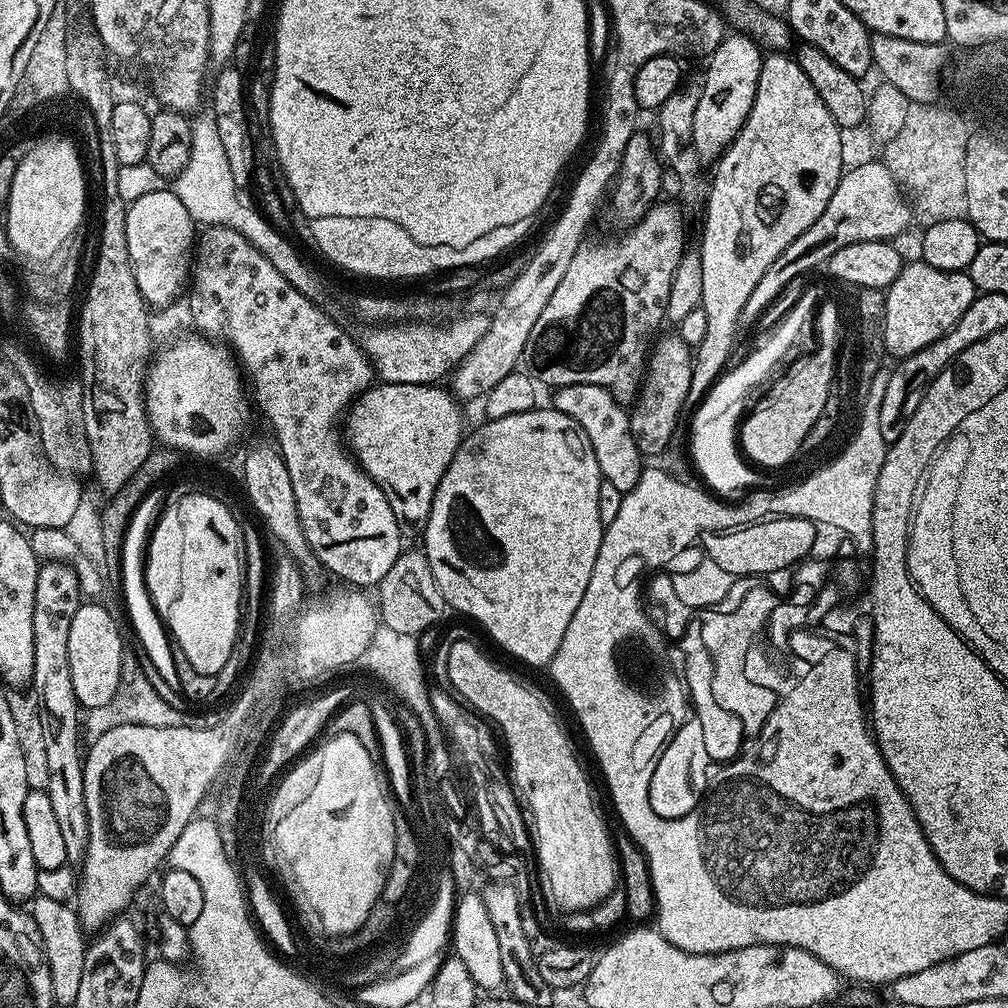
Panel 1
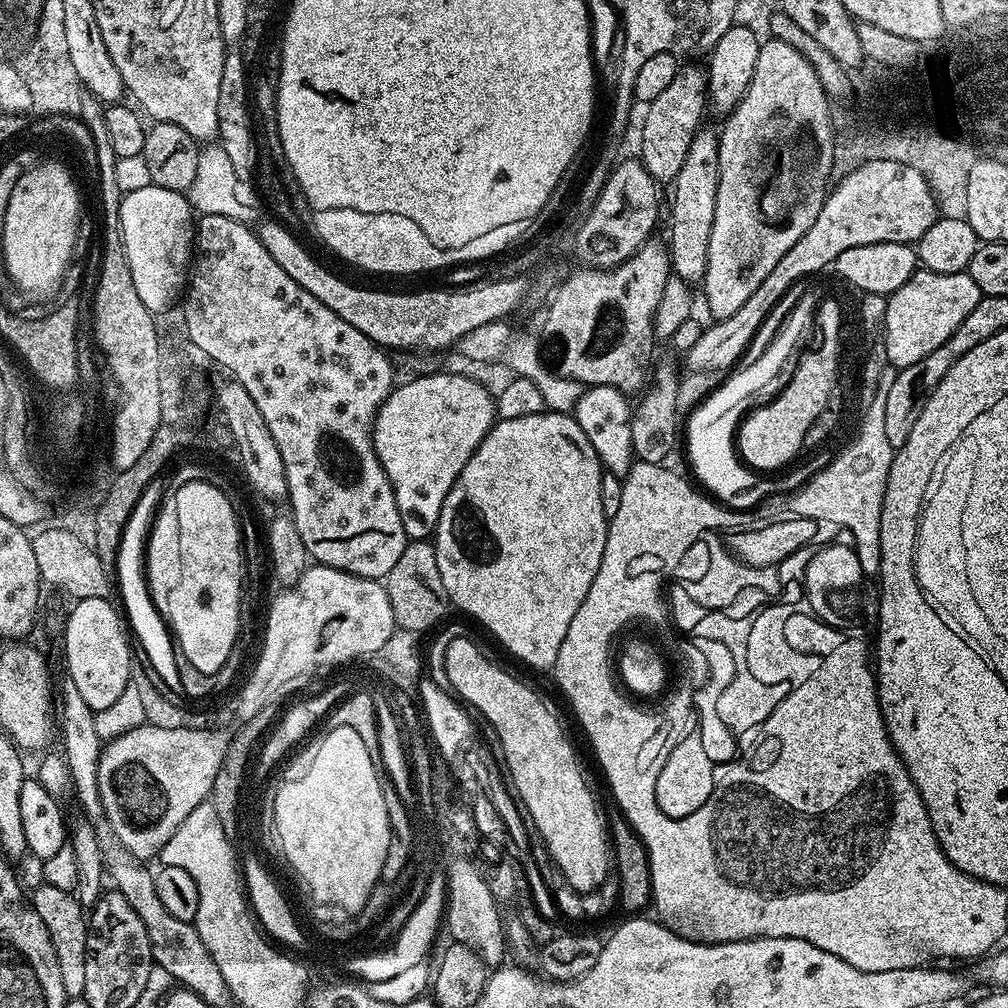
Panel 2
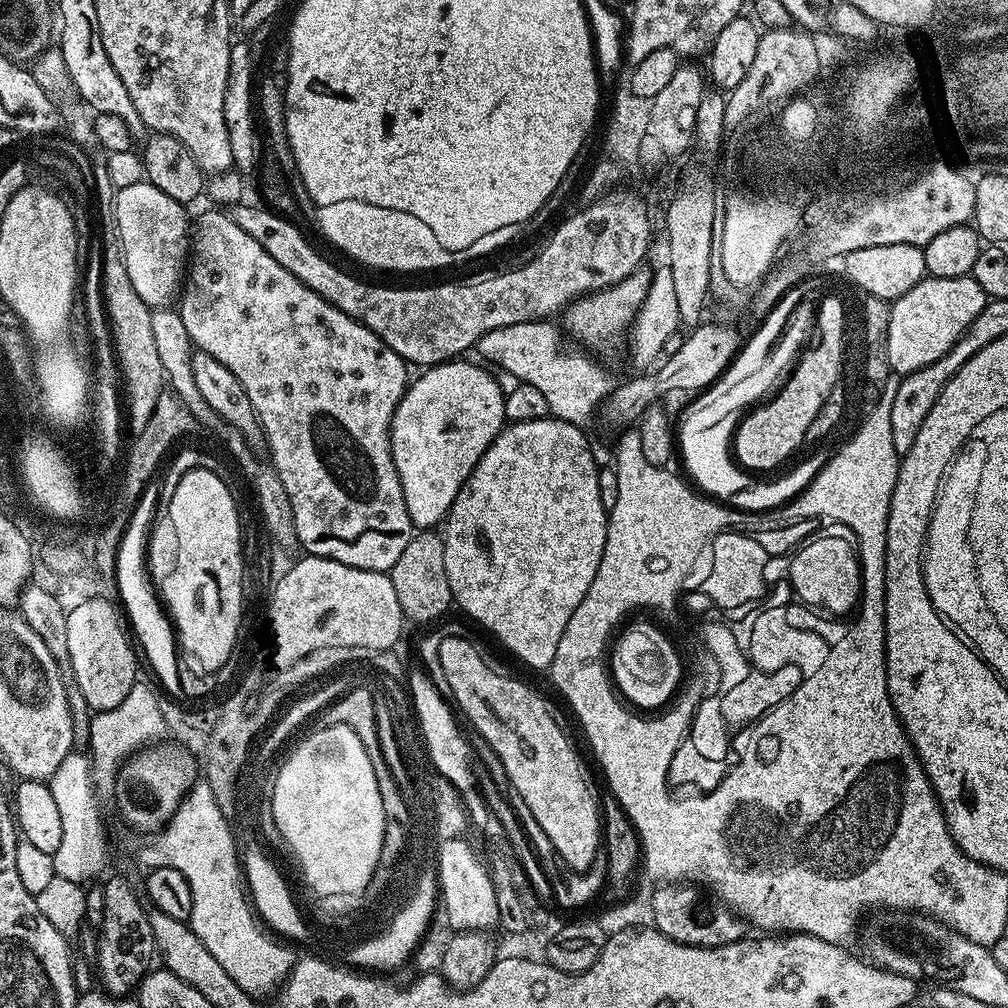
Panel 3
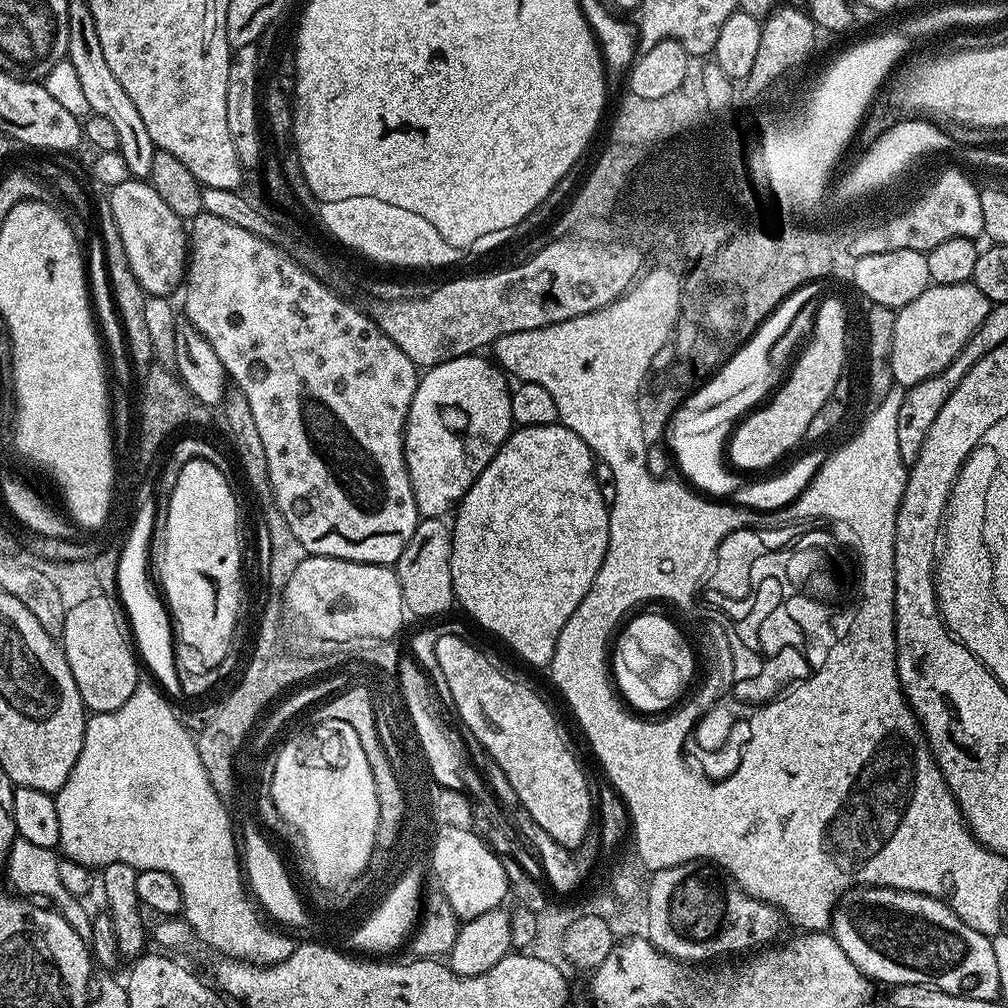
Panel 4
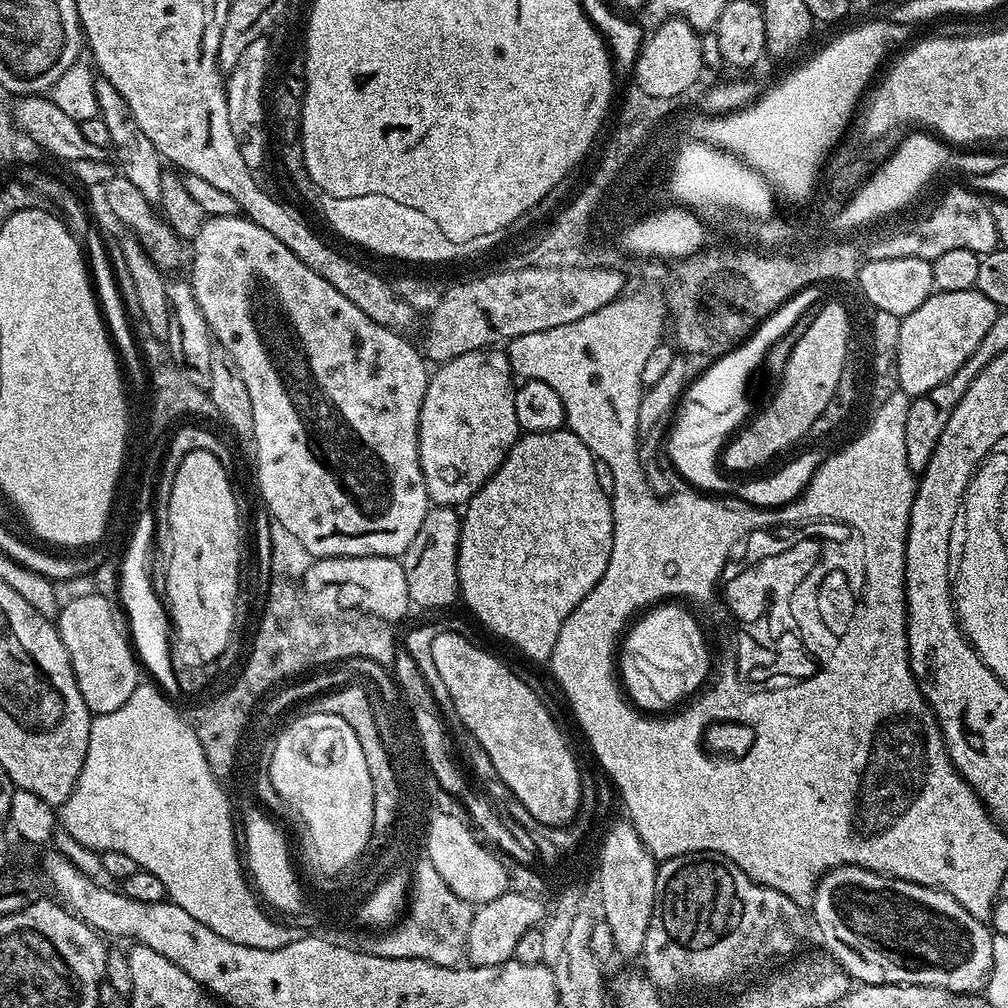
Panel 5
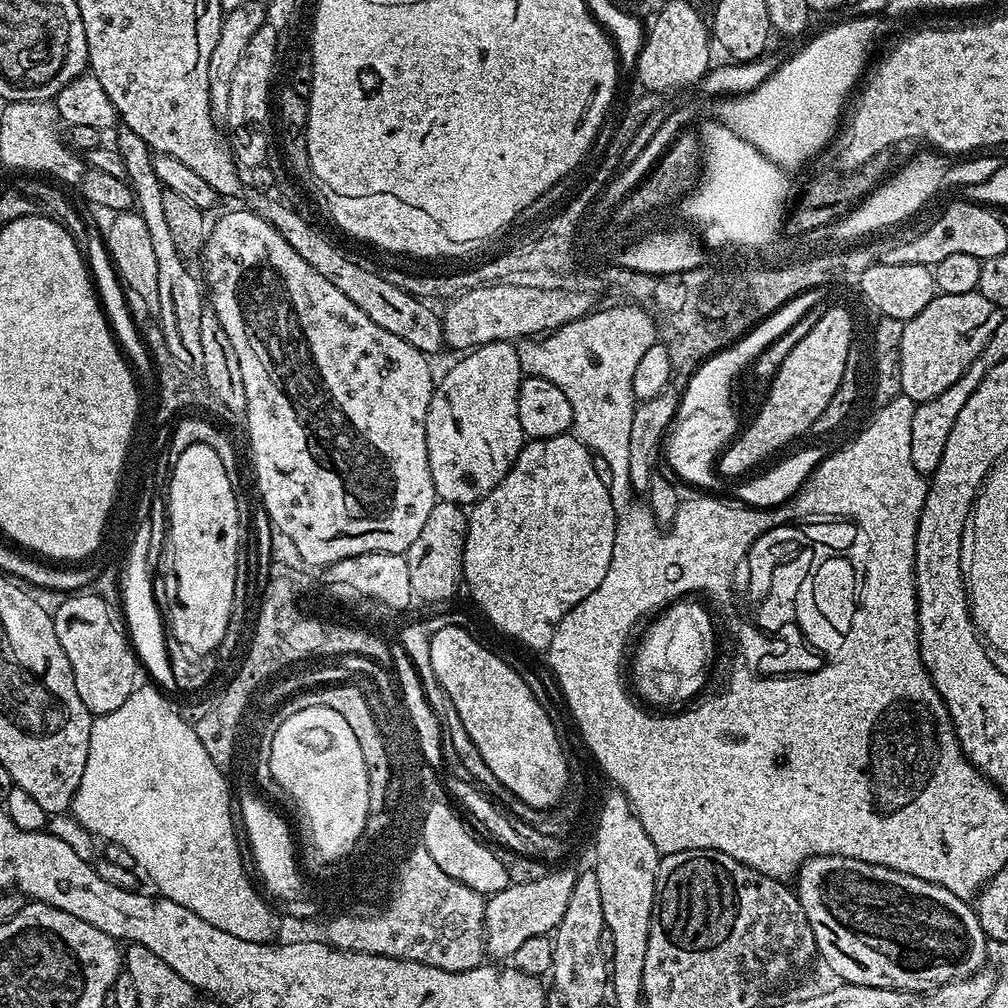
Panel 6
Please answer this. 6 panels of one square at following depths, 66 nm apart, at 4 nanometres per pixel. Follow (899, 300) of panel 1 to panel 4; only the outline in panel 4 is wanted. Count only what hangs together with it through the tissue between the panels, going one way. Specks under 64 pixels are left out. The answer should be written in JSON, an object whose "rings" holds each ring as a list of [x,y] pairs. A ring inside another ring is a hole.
{"rings":[[[971,282],[929,284],[926,290],[922,290],[922,294],[918,294],[918,298],[914,298],[914,302],[902,306],[896,312],[896,321],[892,331],[892,349],[890,350],[890,370],[893,381],[905,389],[938,374],[938,370],[946,370],[946,366],[950,366],[950,362],[958,358],[958,350],[962,350],[962,346],[970,342],[974,330],[982,326],[982,321],[986,318],[986,314],[990,314],[992,306],[993,303],[986,298],[986,294],[982,294],[982,290],[978,290],[978,286]]]}

